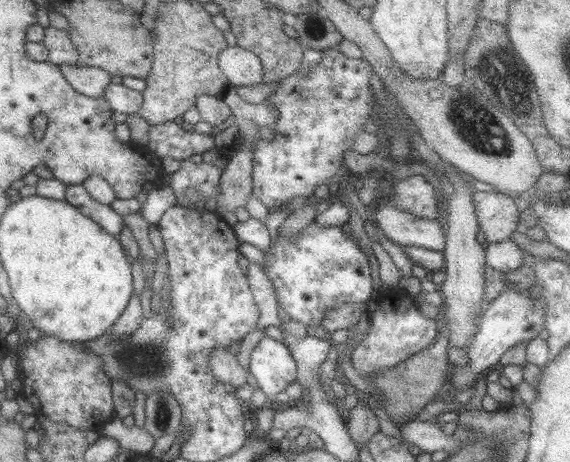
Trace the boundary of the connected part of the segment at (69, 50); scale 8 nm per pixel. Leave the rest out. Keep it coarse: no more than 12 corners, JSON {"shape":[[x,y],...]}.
{"shape":[[46,27],[48,63],[78,64],[78,50],[66,30]]}

